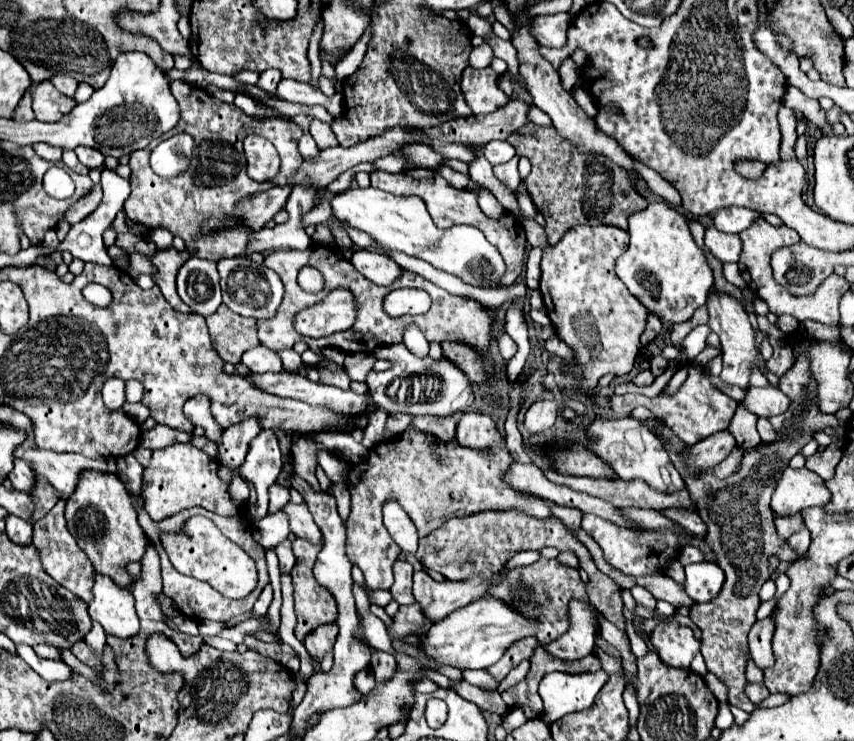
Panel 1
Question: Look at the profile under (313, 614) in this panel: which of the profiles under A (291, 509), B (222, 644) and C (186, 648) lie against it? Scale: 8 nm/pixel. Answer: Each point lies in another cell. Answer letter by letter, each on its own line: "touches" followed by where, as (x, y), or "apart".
A: touches (309, 541)
B: apart
C: apart

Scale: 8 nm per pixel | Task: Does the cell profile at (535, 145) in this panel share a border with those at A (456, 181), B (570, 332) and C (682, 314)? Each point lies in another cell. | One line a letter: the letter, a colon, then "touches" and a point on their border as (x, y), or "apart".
A: apart
B: touches (580, 224)
C: touches (634, 211)

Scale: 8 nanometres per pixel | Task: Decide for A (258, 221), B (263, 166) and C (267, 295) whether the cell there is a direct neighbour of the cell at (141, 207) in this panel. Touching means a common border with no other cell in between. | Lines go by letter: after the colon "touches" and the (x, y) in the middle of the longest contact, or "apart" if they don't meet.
A: touches (250, 197)
B: touches (245, 159)
C: touches (231, 256)

